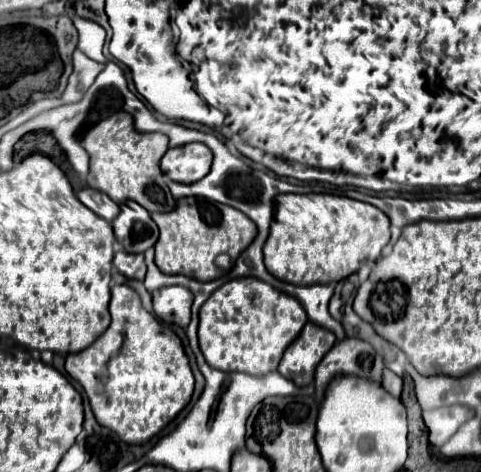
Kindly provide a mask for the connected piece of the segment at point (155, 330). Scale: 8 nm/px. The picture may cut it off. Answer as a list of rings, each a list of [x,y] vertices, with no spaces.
[[[115,284],[109,312],[113,320],[105,334],[83,352],[69,354],[65,370],[83,386],[101,426],[109,426],[123,442],[143,444],[189,404],[193,372],[181,338],[141,306],[133,288]]]

